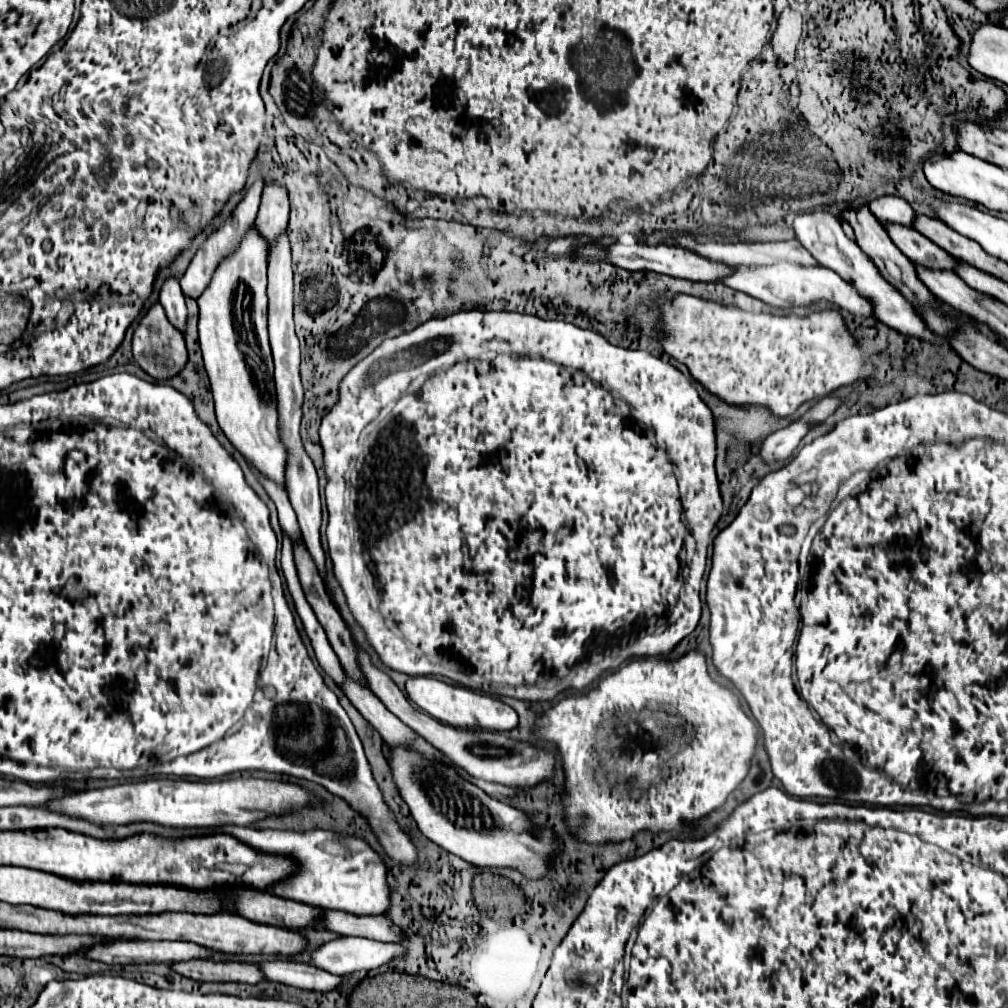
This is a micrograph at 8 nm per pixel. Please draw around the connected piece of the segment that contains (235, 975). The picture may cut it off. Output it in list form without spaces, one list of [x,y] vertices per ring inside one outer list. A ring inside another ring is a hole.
[[[194,960],[170,964],[178,974],[196,982],[244,982],[260,984],[264,982],[264,972],[254,964],[238,962],[214,962],[214,960]]]

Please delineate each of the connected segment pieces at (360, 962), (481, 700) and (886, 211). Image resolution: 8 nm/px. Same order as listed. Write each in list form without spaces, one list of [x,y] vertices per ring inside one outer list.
[[[342,936],[338,940],[326,942],[318,950],[312,950],[312,964],[332,974],[352,974],[358,970],[380,968],[394,958],[402,958],[406,950],[400,944],[386,944],[368,938]]]
[[[414,676],[406,682],[406,694],[408,698],[426,714],[436,718],[442,724],[454,726],[454,728],[472,728],[472,730],[514,730],[518,726],[516,712],[504,704],[500,698],[482,694],[464,686],[446,684],[442,680],[436,680],[432,676]]]
[[[882,196],[870,202],[870,212],[884,228],[890,224],[914,226],[914,218],[916,218],[916,212],[912,210],[912,206],[900,196]]]

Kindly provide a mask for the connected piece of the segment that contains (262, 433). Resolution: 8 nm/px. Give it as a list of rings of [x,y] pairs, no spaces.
[[[252,228],[238,250],[218,264],[212,282],[198,298],[198,330],[222,432],[252,468],[284,486],[286,450],[278,436],[274,364],[268,344],[266,256],[266,240]]]

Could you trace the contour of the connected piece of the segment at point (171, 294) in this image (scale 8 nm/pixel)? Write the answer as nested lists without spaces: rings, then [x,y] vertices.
[[[176,278],[166,280],[166,284],[162,286],[160,304],[162,304],[162,308],[166,312],[166,318],[170,320],[170,324],[184,334],[186,332],[188,312],[186,312],[186,304],[184,304],[184,294],[182,294],[180,284],[178,284]]]

